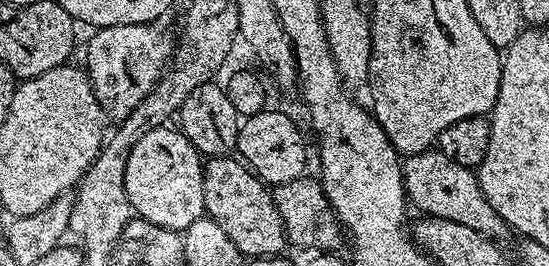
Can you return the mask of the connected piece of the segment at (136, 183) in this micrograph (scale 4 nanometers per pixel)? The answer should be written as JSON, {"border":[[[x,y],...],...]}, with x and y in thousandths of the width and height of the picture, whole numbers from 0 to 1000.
{"border":[[[290,481],[270,496],[270,511],[262,511],[255,541],[248,541],[248,556],[240,556],[240,586],[233,586],[233,617],[226,647],[226,707],[233,722],[237,786],[250,816],[270,827],[277,842],[291,842],[291,857],[337,872],[359,820],[370,816],[375,801],[368,658],[372,594],[332,508],[330,485],[310,485]]]}

